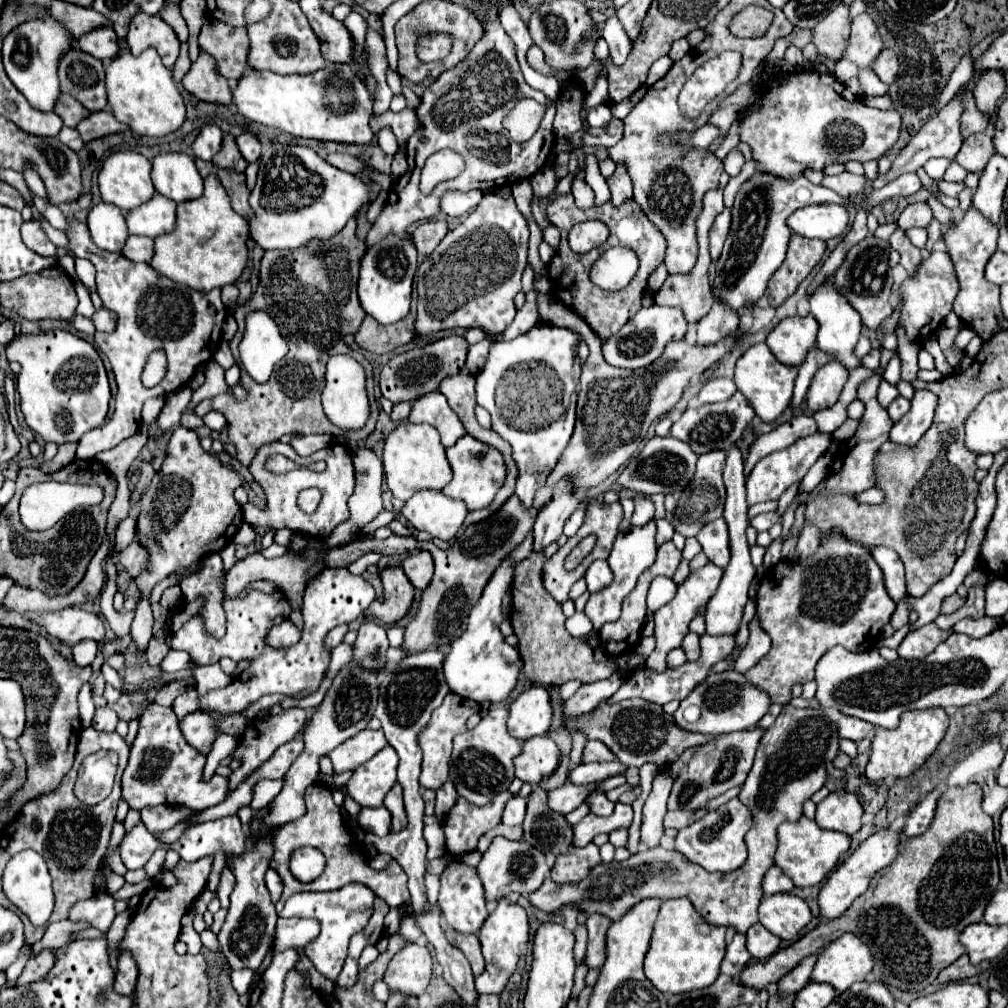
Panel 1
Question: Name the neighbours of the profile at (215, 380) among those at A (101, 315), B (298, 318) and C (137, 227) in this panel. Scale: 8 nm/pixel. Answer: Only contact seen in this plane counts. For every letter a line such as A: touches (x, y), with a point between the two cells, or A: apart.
A: apart
B: touches (211, 398)
C: apart

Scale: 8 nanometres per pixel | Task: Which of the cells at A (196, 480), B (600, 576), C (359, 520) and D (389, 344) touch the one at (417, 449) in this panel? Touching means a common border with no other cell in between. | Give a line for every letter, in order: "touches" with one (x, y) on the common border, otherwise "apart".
A: apart
B: apart
C: touches (383, 470)
D: apart

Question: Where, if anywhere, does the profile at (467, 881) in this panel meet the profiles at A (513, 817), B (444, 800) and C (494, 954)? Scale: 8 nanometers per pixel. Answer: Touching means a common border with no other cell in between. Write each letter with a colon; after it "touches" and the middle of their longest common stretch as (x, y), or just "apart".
A: apart
B: apart
C: touches (482, 924)

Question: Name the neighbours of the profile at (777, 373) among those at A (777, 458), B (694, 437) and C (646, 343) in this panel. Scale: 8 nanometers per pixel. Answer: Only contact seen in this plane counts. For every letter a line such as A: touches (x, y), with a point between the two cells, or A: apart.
A: apart
B: touches (747, 400)
C: apart

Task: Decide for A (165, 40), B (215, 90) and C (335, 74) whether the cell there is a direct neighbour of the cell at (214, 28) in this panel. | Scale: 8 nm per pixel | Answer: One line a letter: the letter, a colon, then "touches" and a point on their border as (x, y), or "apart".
A: apart
B: touches (214, 63)
C: touches (243, 73)

